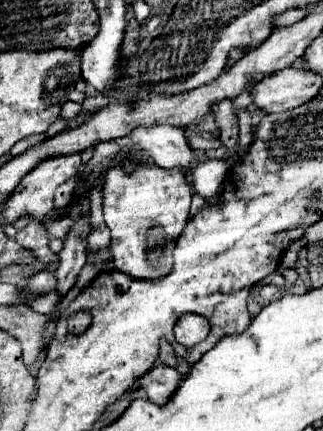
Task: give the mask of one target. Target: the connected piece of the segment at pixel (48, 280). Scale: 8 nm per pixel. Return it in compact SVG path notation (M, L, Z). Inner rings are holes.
M42 270L38 274L34 274L30 280L30 286L26 288L26 292L32 292L32 294L40 294L40 292L50 292L56 288L56 278L52 272L48 270Z

